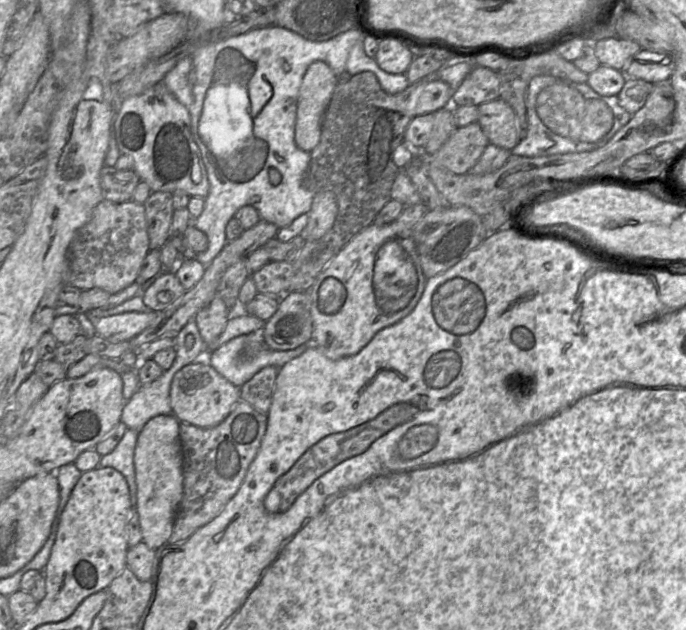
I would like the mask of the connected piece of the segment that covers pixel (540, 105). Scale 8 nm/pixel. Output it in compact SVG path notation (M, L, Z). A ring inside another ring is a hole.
M539 75L530 81L525 103L527 134L510 151L511 155L523 157L576 153L601 148L633 116L620 105L618 95L602 96L587 83L575 83L550 75Z

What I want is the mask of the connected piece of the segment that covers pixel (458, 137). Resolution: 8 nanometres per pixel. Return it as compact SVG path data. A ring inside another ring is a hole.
M475 122L458 128L428 159L454 174L466 174L480 159L488 144L487 136L479 123Z

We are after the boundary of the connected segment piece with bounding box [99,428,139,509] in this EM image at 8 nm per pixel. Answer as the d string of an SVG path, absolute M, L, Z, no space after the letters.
M126 429L117 446L108 454L101 455L99 467L112 467L126 479L131 505L135 509L137 503L137 485L134 467L134 451L139 431Z

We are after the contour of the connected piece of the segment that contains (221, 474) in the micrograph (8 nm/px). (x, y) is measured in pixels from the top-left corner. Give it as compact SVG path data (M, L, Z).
M239 401L229 415L213 428L180 422L183 458L183 497L178 507L169 543L184 542L210 522L240 488L254 460L267 427L267 414Z

